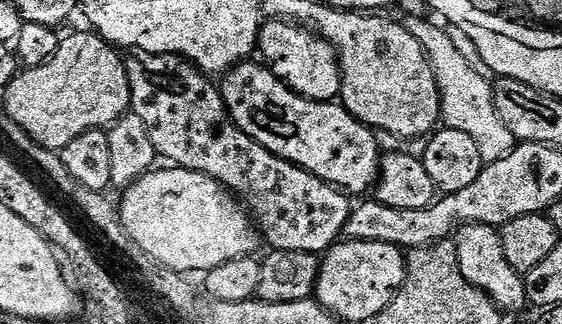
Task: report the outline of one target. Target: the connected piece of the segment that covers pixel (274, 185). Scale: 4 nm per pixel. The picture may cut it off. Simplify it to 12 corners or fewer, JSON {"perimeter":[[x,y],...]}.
{"perimeter":[[171,53],[127,56],[159,158],[208,175],[271,250],[322,255],[351,198],[230,118]]}

